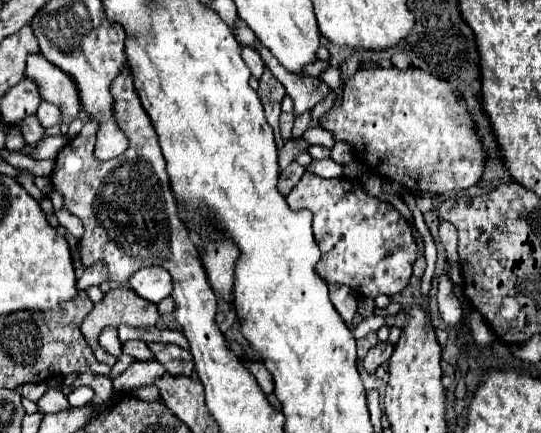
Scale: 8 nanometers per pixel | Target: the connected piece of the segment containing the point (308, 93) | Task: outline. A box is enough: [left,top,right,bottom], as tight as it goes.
[255,41,329,115]

